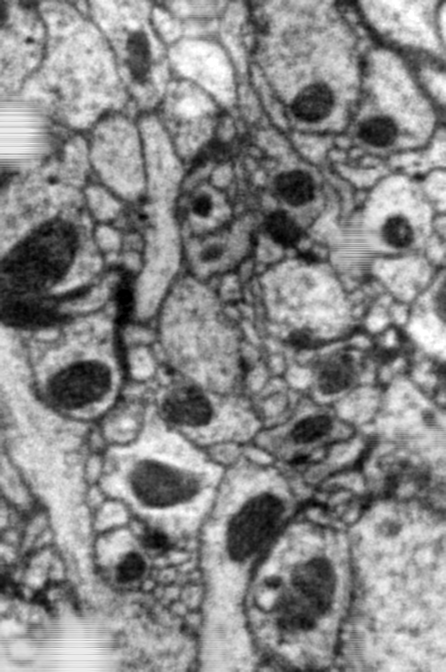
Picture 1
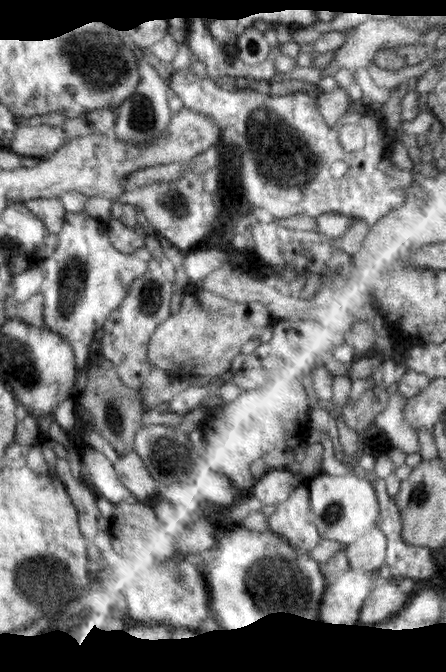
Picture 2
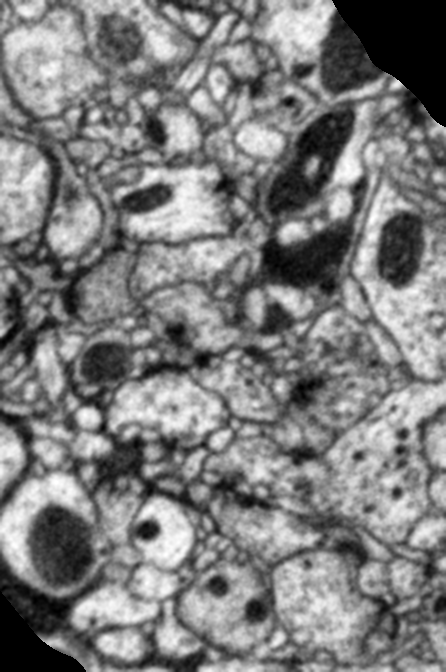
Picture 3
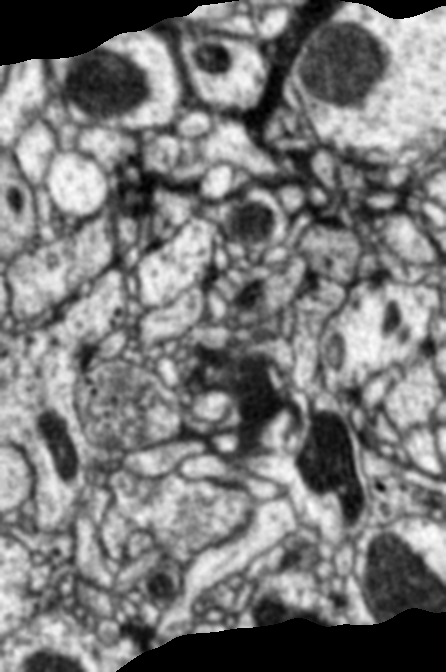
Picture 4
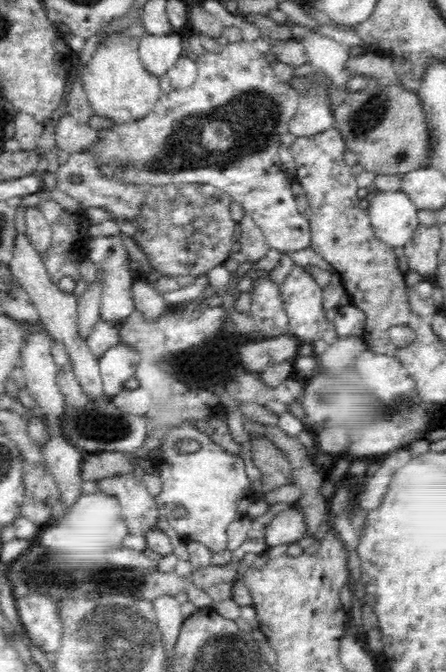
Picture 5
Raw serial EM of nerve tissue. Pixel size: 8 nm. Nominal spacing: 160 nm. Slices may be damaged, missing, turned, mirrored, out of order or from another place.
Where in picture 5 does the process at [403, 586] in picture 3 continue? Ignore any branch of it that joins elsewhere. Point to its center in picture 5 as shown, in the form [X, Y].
[224, 134]

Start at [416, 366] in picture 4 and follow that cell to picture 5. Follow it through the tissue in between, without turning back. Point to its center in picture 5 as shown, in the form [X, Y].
[139, 511]

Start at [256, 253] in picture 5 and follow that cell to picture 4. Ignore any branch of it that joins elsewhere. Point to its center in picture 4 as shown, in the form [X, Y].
[110, 347]

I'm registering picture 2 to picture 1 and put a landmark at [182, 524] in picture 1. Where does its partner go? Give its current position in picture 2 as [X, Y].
[36, 290]

